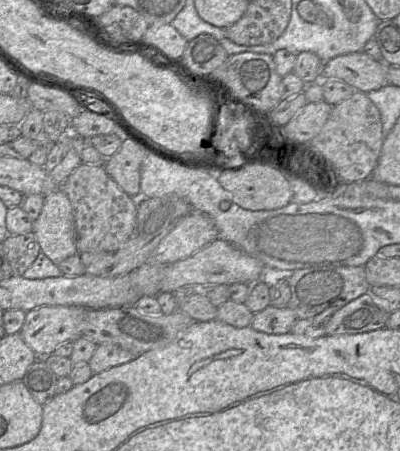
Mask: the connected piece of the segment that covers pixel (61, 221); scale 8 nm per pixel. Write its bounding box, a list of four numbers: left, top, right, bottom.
[32,189,77,266]

